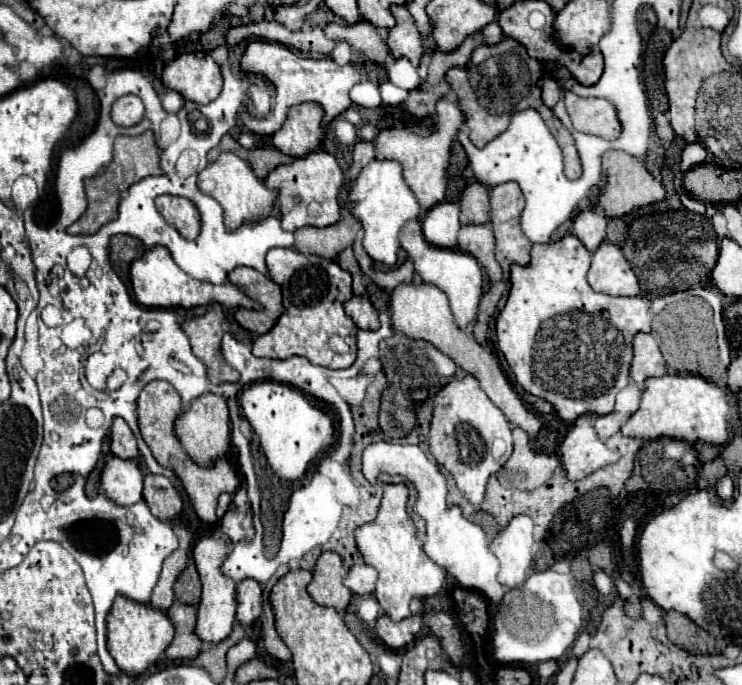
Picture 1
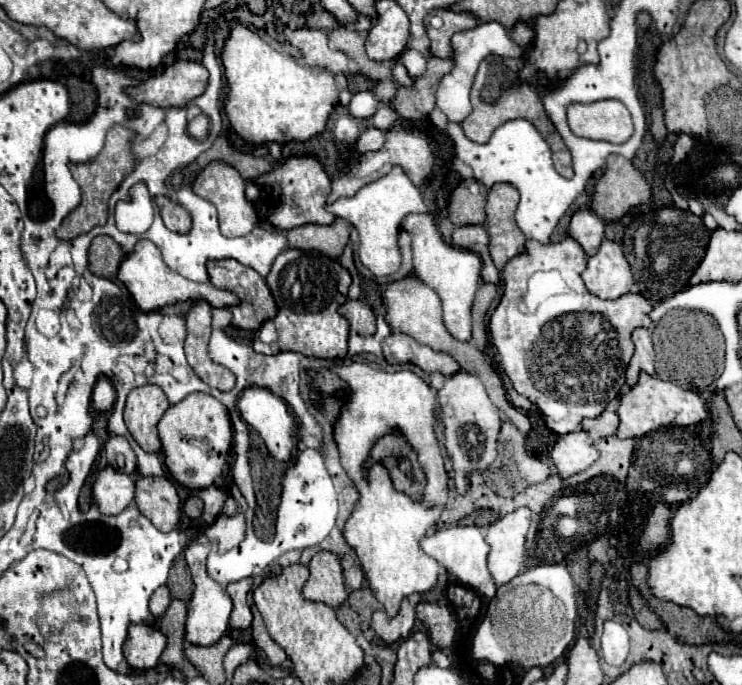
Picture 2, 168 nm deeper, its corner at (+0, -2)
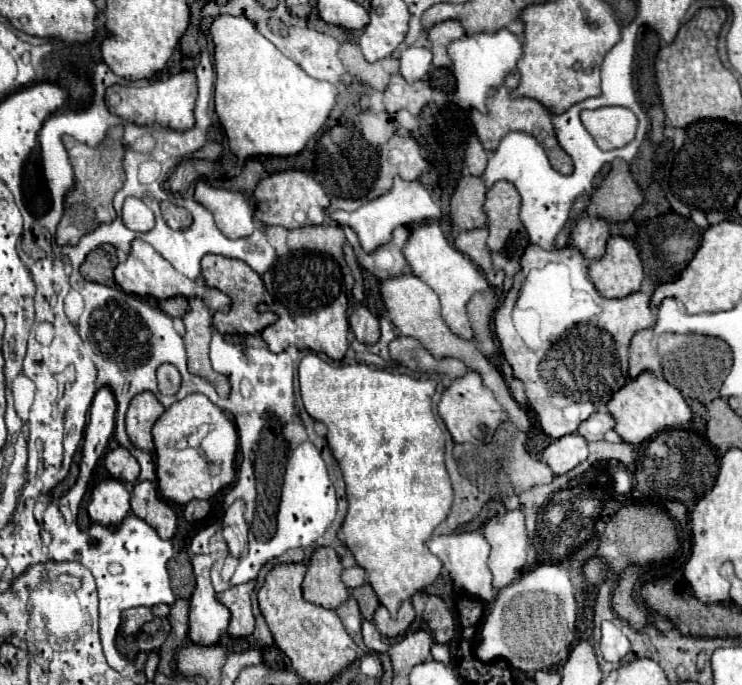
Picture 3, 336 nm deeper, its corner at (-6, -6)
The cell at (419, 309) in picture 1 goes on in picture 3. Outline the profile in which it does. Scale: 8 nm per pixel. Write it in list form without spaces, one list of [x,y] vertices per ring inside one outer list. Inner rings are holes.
[[[399,274],[399,276],[393,276],[393,278],[387,278],[381,282],[381,298],[385,302],[385,308],[387,308],[387,316],[389,320],[395,324],[395,328],[399,330],[401,336],[411,336],[411,338],[417,338],[425,350],[429,350],[433,356],[437,358],[457,358],[461,362],[465,362],[465,366],[473,372],[477,372],[485,386],[497,396],[499,404],[503,406],[503,410],[509,414],[509,420],[515,424],[517,430],[523,430],[527,432],[529,430],[529,416],[527,412],[513,400],[513,396],[509,394],[509,388],[503,380],[503,376],[499,374],[499,370],[477,350],[475,342],[473,340],[463,340],[459,336],[455,336],[449,326],[443,322],[441,318],[441,310],[439,310],[439,298],[437,294],[421,280],[417,280],[417,276],[413,274]]]

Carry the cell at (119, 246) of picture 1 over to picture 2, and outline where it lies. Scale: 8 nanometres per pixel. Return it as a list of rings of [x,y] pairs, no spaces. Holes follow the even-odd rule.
[[[97,236],[89,248],[89,268],[93,274],[117,282],[117,270],[125,258],[123,248],[109,236]]]

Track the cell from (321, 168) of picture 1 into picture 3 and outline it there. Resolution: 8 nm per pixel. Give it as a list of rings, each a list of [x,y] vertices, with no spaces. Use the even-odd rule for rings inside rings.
[[[285,170],[261,178],[253,192],[253,200],[259,214],[257,220],[263,222],[265,226],[283,226],[287,230],[293,230],[309,224],[323,224],[323,226],[331,224],[331,218],[327,214],[329,206],[327,192],[313,176],[301,170]]]

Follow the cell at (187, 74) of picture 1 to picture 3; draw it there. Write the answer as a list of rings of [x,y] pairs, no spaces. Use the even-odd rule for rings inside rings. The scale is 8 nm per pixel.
[[[179,72],[175,76],[169,76],[165,82],[157,80],[143,88],[113,84],[105,90],[105,104],[111,114],[115,114],[127,122],[135,122],[137,126],[159,124],[159,126],[165,126],[165,128],[177,130],[177,132],[185,132],[185,130],[193,128],[195,100],[197,100],[197,80],[195,80],[193,72]]]

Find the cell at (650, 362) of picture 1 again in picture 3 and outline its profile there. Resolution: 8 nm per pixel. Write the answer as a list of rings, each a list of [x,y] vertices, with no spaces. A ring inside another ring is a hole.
[[[639,330],[629,346],[629,374],[631,378],[649,370],[653,372],[657,378],[663,378],[661,374],[661,358],[657,354],[657,348],[653,344],[653,330]]]

